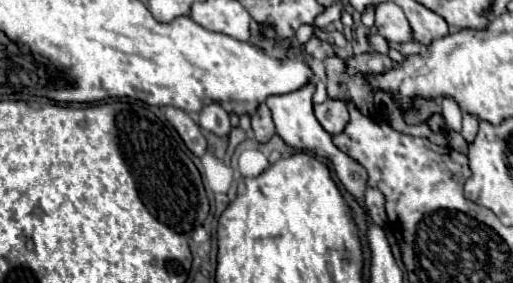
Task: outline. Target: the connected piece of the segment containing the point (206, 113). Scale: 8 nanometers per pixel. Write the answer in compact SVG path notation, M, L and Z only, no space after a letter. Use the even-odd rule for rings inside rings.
M212 103L208 107L204 107L198 115L198 125L204 129L204 131L210 131L218 137L228 137L230 133L230 119L228 119L228 113L218 105L218 103Z

